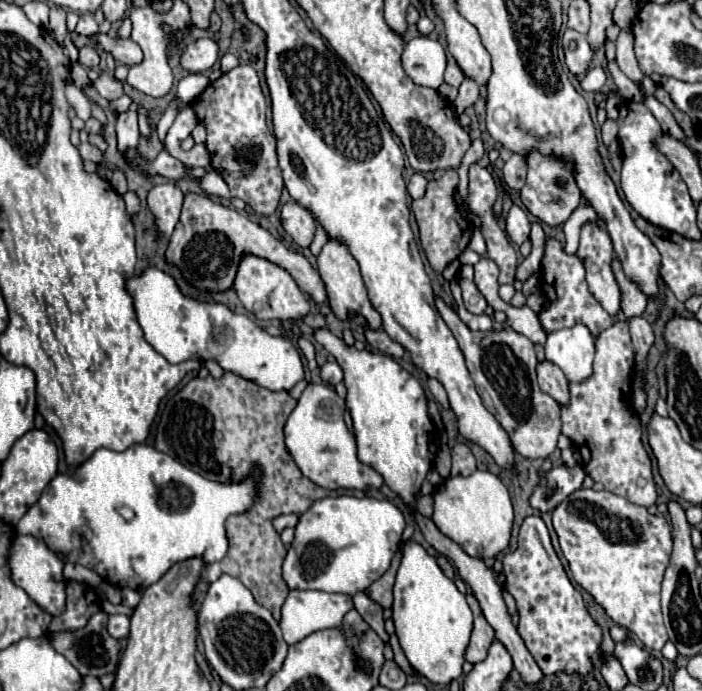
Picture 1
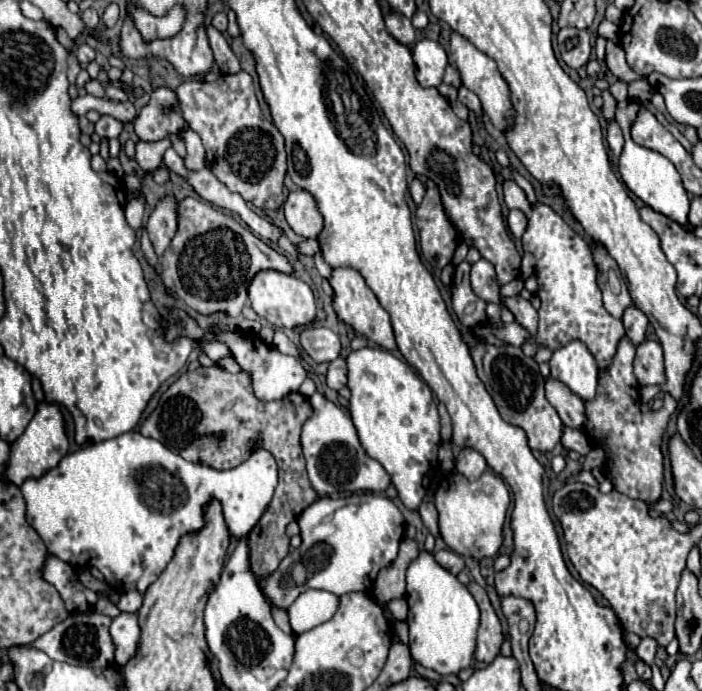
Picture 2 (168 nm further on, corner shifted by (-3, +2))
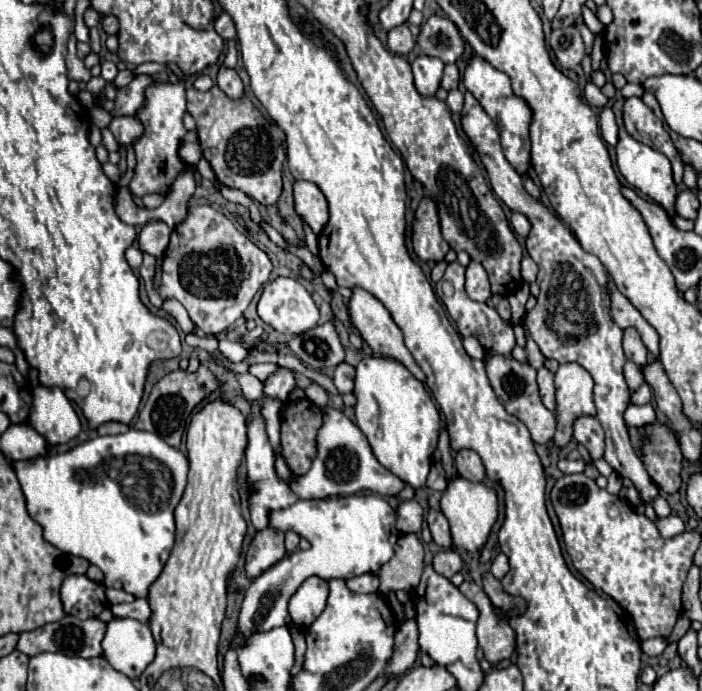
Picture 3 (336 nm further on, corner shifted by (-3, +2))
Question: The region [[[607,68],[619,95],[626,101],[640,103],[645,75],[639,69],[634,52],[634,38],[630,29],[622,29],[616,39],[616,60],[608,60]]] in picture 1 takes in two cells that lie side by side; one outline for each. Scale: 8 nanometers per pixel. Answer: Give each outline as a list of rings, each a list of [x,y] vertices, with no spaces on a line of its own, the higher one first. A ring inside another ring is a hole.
[[[622,29],[616,39],[616,62],[619,69],[626,77],[629,77],[637,88],[642,89],[642,81],[645,75],[639,69],[634,52],[634,38],[630,29]]]
[[[608,60],[607,68],[611,74],[611,77],[613,77],[612,80],[617,87],[619,95],[625,99],[625,102],[633,101],[640,103],[644,101],[644,97],[641,95],[642,89],[637,88],[637,85],[635,85],[635,83],[633,83],[629,77],[626,77],[623,74],[621,69],[619,69],[616,60]]]

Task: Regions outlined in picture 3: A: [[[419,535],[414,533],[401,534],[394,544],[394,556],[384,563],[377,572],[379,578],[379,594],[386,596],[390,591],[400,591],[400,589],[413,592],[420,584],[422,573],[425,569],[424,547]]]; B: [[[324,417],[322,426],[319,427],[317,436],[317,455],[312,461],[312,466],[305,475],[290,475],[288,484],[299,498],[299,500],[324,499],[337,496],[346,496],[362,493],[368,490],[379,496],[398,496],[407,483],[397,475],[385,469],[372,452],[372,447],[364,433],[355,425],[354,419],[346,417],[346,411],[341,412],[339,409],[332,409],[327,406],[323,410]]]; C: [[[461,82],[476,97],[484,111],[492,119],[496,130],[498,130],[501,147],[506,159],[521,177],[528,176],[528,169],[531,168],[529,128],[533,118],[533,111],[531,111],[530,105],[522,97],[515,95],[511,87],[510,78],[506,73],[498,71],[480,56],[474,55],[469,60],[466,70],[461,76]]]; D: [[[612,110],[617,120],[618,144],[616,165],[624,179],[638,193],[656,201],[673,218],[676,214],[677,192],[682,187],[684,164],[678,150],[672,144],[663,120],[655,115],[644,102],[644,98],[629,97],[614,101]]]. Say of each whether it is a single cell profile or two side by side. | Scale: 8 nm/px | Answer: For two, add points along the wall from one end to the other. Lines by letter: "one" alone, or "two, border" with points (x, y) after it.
A: one
B: one
C: one
D: two, border (623, 99), (621, 119), (625, 130), (665, 156), (670, 163), (673, 183), (678, 188)

